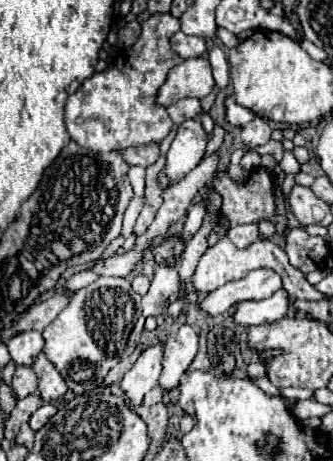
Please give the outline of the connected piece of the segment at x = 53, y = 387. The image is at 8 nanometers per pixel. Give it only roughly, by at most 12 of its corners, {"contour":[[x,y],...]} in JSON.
{"contour":[[44,352],[32,368],[38,374],[38,390],[52,402],[64,396],[66,382]]}

